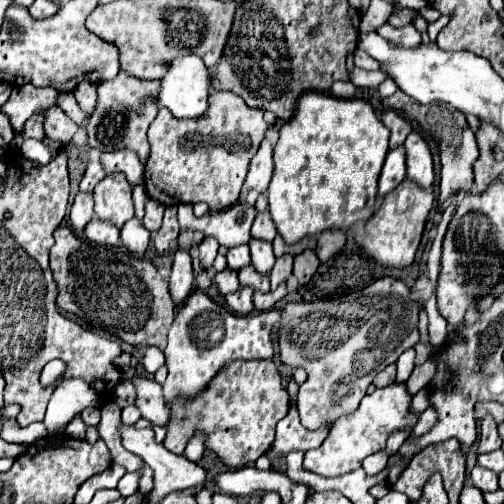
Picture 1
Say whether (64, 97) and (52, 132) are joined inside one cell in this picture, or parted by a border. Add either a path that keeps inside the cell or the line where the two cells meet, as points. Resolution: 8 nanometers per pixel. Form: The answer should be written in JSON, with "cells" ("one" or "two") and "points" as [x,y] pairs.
{"cells":"two","points":[[55,105],[56,107],[59,107],[61,111],[65,112],[65,114],[67,114],[67,116],[69,116],[69,118],[76,122],[80,127]]}

